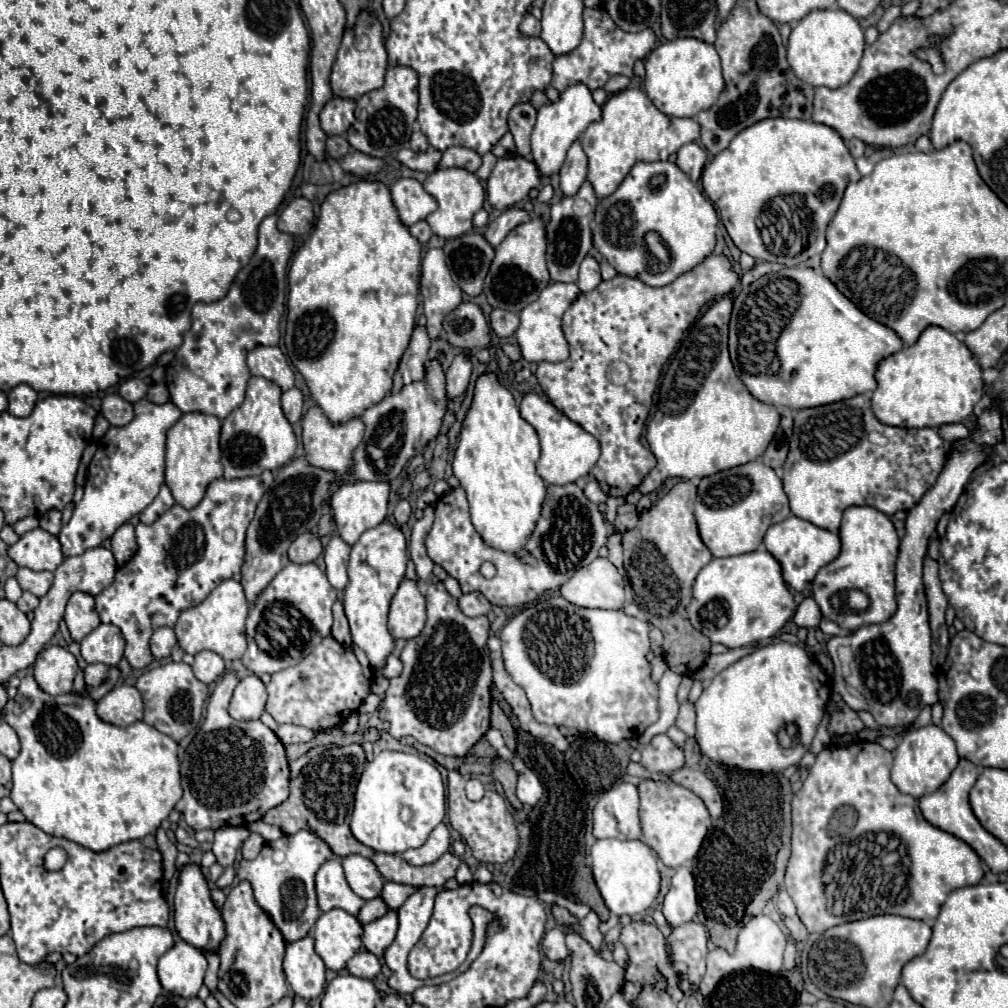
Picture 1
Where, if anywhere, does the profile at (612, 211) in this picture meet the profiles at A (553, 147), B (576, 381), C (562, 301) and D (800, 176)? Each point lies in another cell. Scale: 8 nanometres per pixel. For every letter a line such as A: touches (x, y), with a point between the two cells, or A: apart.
A: apart
B: touches (666, 283)
C: apart
D: touches (712, 203)

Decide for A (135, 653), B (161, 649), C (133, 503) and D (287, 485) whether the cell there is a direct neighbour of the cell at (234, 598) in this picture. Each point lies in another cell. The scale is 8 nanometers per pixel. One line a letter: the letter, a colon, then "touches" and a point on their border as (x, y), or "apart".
A: touches (201, 600)
B: touches (175, 637)
C: apart
D: touches (244, 594)

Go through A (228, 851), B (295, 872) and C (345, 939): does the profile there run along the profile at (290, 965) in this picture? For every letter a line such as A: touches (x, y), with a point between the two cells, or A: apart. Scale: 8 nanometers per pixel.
A: apart
B: touches (299, 939)
C: touches (317, 952)

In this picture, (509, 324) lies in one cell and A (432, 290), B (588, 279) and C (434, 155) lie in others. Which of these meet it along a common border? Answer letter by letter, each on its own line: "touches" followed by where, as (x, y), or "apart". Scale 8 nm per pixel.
A: apart
B: apart
C: apart

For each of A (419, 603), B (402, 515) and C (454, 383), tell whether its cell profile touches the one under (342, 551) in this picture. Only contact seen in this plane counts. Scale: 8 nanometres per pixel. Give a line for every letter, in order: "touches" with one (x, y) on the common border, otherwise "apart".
A: apart
B: apart
C: apart

